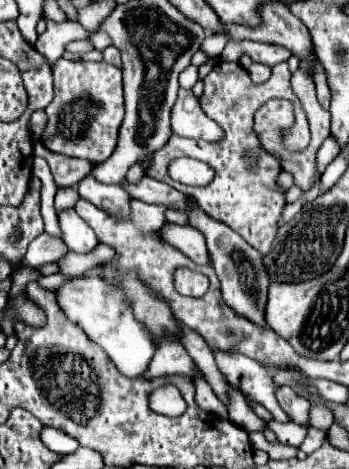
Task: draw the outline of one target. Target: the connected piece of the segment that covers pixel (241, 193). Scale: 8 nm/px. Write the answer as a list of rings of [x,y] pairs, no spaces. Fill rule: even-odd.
[[[217,60],[213,70],[205,76],[205,92],[201,96],[201,108],[207,116],[217,120],[217,124],[225,130],[225,138],[221,142],[209,144],[205,140],[189,140],[171,136],[171,140],[155,152],[153,168],[149,168],[149,176],[161,182],[167,182],[175,190],[189,194],[197,200],[207,216],[213,220],[221,220],[229,228],[233,228],[245,242],[257,248],[261,254],[271,252],[271,244],[279,230],[279,218],[285,208],[285,192],[277,184],[277,176],[281,174],[281,164],[275,156],[263,150],[255,130],[253,130],[253,116],[255,112],[271,98],[287,98],[295,100],[291,84],[291,72],[287,62],[273,66],[273,74],[263,84],[253,84],[247,70],[243,70],[237,62]],[[191,156],[201,162],[207,162],[215,170],[215,178],[209,186],[185,186],[169,178],[167,166],[171,160]]]

